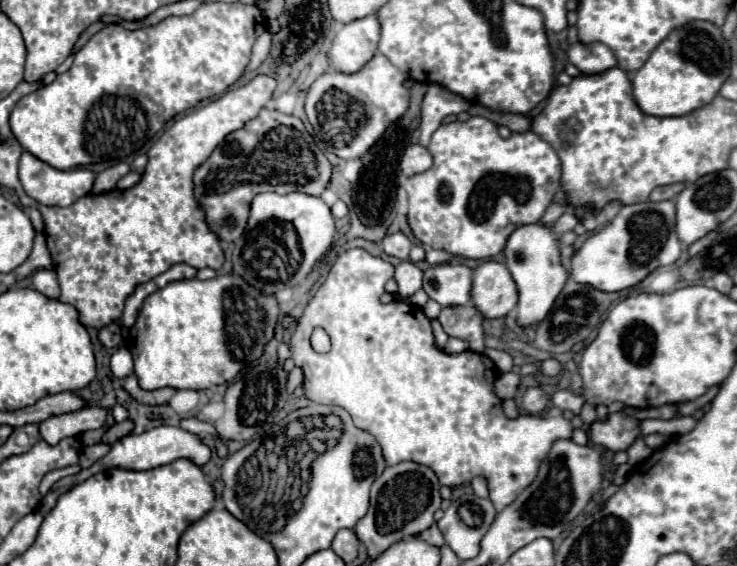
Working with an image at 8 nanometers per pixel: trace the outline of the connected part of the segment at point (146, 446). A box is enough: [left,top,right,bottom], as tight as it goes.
[58,425,212,485]

